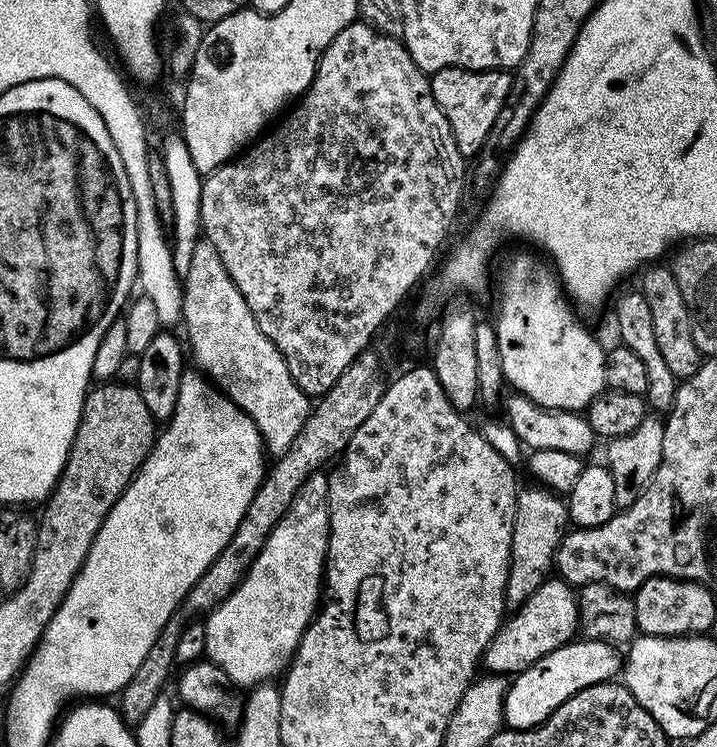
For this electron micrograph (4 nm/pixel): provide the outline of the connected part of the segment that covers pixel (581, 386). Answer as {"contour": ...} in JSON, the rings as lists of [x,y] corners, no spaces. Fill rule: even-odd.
{"contour":[[[535,251],[532,252],[520,252],[510,257],[508,264],[501,266],[500,277],[496,280],[494,327],[498,338],[498,354],[502,354],[502,374],[513,393],[530,398],[530,402],[540,408],[583,413],[590,402],[594,402],[594,398],[605,391],[606,348],[596,341],[595,334],[588,332],[587,326],[576,317],[577,309],[570,303],[555,267]]]}

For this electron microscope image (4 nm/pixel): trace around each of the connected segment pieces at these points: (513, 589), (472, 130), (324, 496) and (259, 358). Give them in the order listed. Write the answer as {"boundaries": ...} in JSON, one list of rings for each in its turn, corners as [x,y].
{"boundaries":[[[[543,486],[521,487],[516,493],[516,513],[512,531],[512,565],[506,580],[505,605],[520,608],[542,582],[549,579],[556,563],[556,551],[570,528],[568,506],[563,495]]],[[[443,68],[431,73],[432,97],[434,102],[446,114],[446,122],[450,122],[450,130],[454,134],[454,142],[458,150],[466,158],[472,158],[484,147],[490,134],[490,126],[494,126],[494,118],[502,110],[512,85],[512,72],[491,68],[485,72],[469,68]]],[[[323,471],[313,473],[298,490],[294,502],[266,538],[262,550],[237,588],[207,613],[204,656],[228,675],[233,685],[251,690],[258,684],[275,681],[292,662],[296,647],[308,624],[316,617],[322,600],[324,562],[328,559],[328,478]]],[[[202,238],[194,246],[194,258],[190,258],[190,270],[182,287],[182,328],[188,331],[188,344],[192,347],[192,356],[197,364],[195,367],[251,418],[260,435],[264,437],[264,447],[269,453],[279,454],[286,451],[306,422],[310,411],[310,397],[294,382],[278,346],[274,346],[274,342],[270,342],[270,338],[262,334],[256,316],[250,306],[246,306],[246,298],[242,298],[230,274],[226,274],[226,266],[222,266],[222,258],[218,258],[218,250],[214,250],[209,240]]]]}

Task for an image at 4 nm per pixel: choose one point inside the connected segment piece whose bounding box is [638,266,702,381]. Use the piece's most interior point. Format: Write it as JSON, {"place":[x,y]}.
{"place":[671,319]}

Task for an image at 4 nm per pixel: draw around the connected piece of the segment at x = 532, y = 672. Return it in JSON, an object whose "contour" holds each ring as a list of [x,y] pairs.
{"contour":[[[576,638],[571,644],[564,644],[558,650],[546,654],[546,658],[538,658],[538,662],[534,662],[526,670],[511,677],[508,693],[504,699],[505,725],[512,730],[537,728],[547,722],[550,714],[554,714],[554,710],[558,710],[558,706],[562,706],[562,702],[566,702],[566,698],[574,698],[574,694],[578,694],[578,690],[586,690],[586,686],[615,681],[622,672],[622,656],[621,653],[616,652],[619,652],[617,645],[608,644],[605,640]]]}

